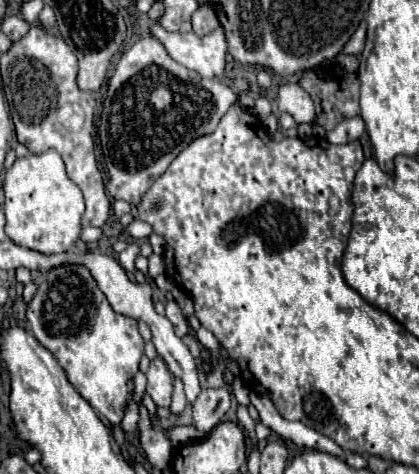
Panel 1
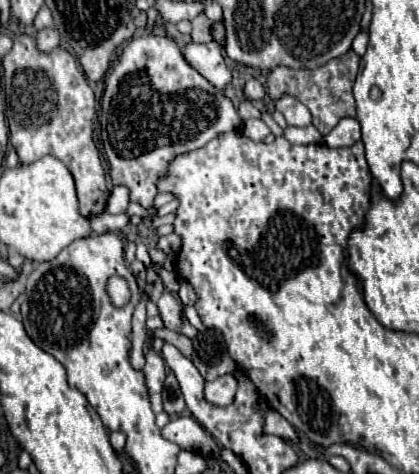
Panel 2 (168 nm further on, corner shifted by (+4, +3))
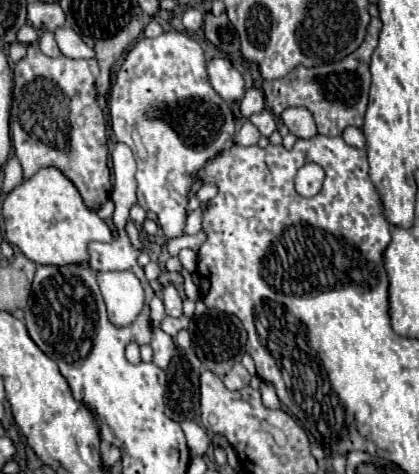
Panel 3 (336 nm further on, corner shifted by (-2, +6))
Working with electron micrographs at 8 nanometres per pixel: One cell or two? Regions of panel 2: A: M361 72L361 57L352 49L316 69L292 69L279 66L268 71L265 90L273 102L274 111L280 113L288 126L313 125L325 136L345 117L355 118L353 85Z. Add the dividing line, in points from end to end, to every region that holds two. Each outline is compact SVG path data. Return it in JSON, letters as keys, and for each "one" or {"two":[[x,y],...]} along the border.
{"A":{"two":[[275,102],[284,94],[297,98],[309,110],[311,124]]}}

